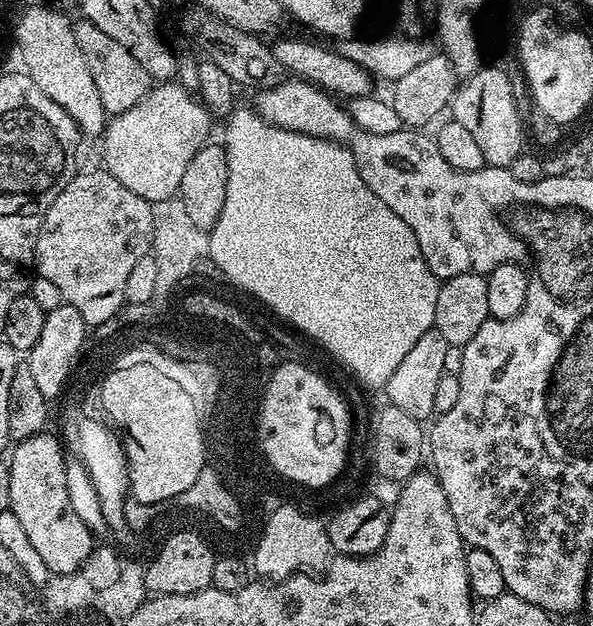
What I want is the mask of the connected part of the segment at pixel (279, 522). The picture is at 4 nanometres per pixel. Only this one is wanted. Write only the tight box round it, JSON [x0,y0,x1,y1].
[254,504,330,582]

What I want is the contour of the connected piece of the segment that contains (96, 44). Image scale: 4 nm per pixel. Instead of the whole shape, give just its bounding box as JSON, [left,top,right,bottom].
[73,18,150,117]

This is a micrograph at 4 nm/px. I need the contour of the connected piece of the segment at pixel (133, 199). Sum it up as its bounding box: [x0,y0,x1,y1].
[35,170,154,326]

